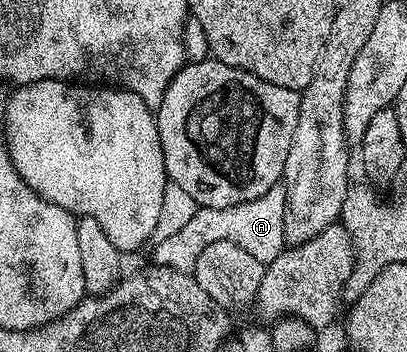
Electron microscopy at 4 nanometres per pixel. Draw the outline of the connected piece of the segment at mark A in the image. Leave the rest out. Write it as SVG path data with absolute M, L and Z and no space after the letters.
M279 183L273 185L260 199L252 199L248 203L236 203L236 207L220 207L219 209L199 208L192 219L176 235L169 236L164 242L153 246L153 264L173 269L193 270L196 259L200 259L200 251L212 243L236 243L236 247L244 247L248 255L260 259L264 263L275 261L287 248L284 235L284 207L286 206L286 186Z

